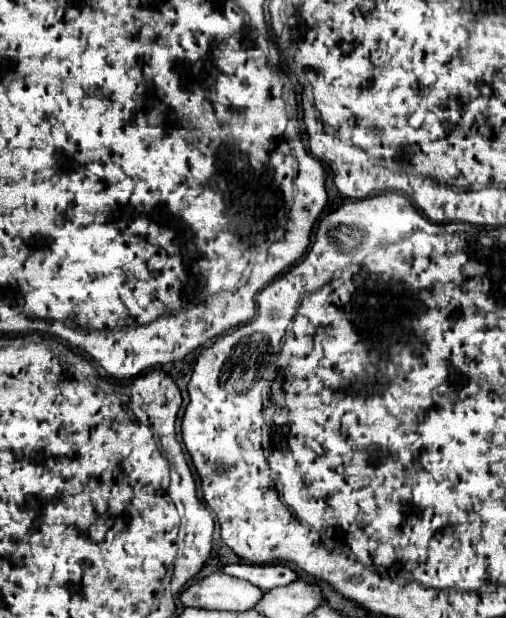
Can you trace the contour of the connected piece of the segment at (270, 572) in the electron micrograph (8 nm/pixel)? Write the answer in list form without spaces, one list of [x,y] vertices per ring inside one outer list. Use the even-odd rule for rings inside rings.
[[[229,564],[223,568],[225,574],[231,574],[235,578],[243,578],[255,586],[259,586],[261,590],[269,590],[269,588],[281,588],[285,584],[295,582],[299,576],[295,570],[291,570],[285,564]]]

